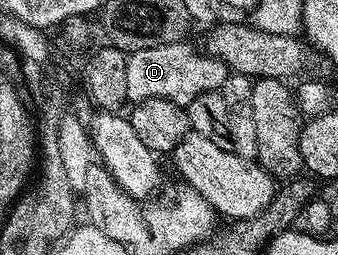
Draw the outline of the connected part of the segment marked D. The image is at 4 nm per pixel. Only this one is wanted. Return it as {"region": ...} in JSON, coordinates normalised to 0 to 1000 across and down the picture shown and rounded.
{"region":[[[547,157],[494,180],[402,196],[373,224],[379,243],[379,396],[405,400],[438,384],[491,384],[550,420],[598,365],[654,357],[680,294],[657,235],[624,220],[592,227],[583,196]]]}

